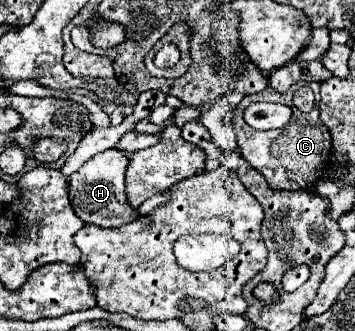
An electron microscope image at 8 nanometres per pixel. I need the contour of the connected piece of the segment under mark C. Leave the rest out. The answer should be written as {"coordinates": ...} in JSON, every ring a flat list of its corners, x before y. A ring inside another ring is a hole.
{"coordinates":[[310,82,308,86,316,92,316,108,310,114,302,114,298,108,292,106,292,94,290,92,286,92,286,96,284,96,284,94,280,94,280,92,276,92,274,88,268,86,266,90,262,90,258,94,244,96,244,100,234,108,234,112,230,116,230,126,236,132,238,150,240,150,242,158,248,160,248,164,254,170,264,174,268,184,272,188,276,188,276,190,304,190,304,188,310,188,312,184,316,184,318,178,320,178,322,168,328,162,328,154,332,150,330,132,324,126,324,122,320,120,320,112,318,112,318,102,320,102,318,90,320,90,320,84],[252,102,278,102,278,104,286,104,286,106,292,108,292,118,290,118,290,122,282,130,268,130,268,132,254,130,242,118,244,110]]}

